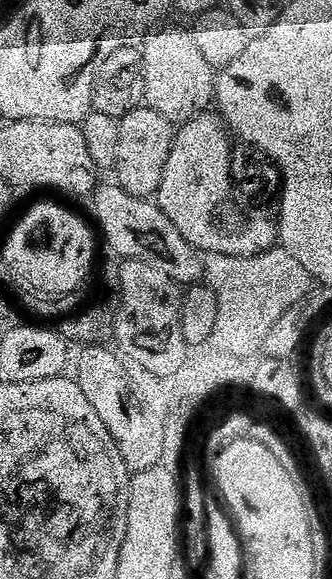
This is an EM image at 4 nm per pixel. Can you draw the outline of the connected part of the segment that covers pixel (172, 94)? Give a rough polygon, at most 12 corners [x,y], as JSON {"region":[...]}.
{"region":[[162,28],[140,59],[145,107],[181,126],[209,113],[216,69],[193,31]]}

